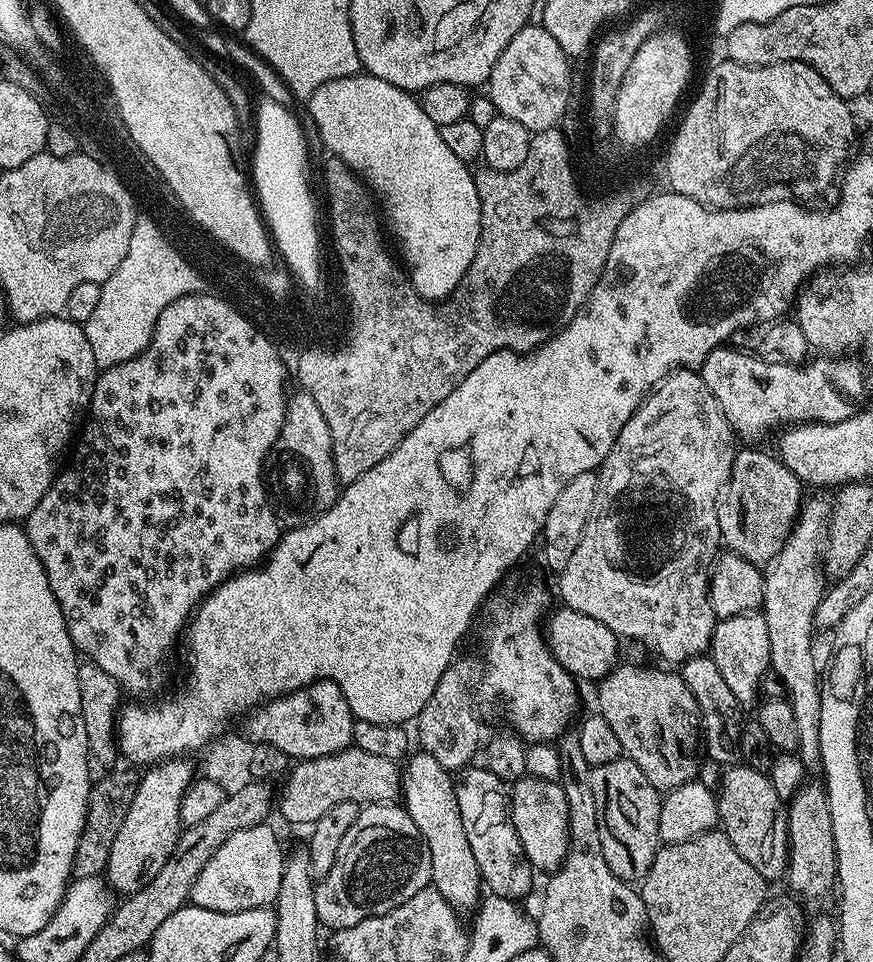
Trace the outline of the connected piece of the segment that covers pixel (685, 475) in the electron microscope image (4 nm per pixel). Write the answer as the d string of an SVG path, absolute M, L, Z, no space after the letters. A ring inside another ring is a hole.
M682 368L671 372L665 380L661 380L638 406L638 410L632 415L630 422L626 422L626 426L622 426L622 434L618 434L618 438L614 438L614 446L610 446L610 454L606 454L606 458L599 466L594 510L590 510L586 530L582 530L582 538L574 550L574 555L571 556L570 562L566 562L564 569L558 573L560 596L564 599L561 600L563 607L573 608L582 614L590 614L590 618L598 618L598 622L602 622L602 626L610 626L610 630L614 630L617 636L625 641L637 640L638 643L645 644L646 647L657 652L662 659L669 660L672 663L669 665L680 666L690 658L705 655L711 649L712 635L718 619L708 597L710 569L718 559L718 553L721 551L719 548L722 548L720 530L716 527L716 510L722 493L727 489L728 479L732 473L732 463L737 451L737 437L726 422L714 394L710 394L710 386L706 386L699 371ZM688 524L693 524L696 529L693 532L688 532Z

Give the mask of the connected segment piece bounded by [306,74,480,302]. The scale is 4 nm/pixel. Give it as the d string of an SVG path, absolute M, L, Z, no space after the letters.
M367 74L334 78L330 82L318 86L318 90L314 90L314 94L307 97L306 104L308 104L308 112L312 115L313 122L316 123L316 132L320 135L321 142L329 148L327 151L331 155L337 156L347 168L351 168L364 181L373 197L378 201L387 227L388 224L392 227L392 232L396 235L397 242L400 243L401 253L399 252L399 255L402 260L402 255L404 255L405 261L403 260L403 263L410 273L410 283L416 289L416 293L423 300L429 302L448 299L454 289L462 282L466 270L470 270L470 262L474 262L474 254L480 245L480 199L476 189L476 178L470 171L469 165L463 164L458 158L454 158L454 154L447 148L446 142L442 142L440 127L434 122L430 122L430 118L426 118L426 110L422 110L419 99L413 93L404 92L398 86L390 86L390 82L382 82L382 78L374 78Z

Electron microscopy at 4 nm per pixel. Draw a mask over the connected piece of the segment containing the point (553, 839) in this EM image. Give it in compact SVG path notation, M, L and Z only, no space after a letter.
M525 774L515 781L511 788L510 807L514 830L518 830L518 842L522 842L522 850L526 850L526 858L537 873L551 874L562 866L570 842L570 818L564 785Z

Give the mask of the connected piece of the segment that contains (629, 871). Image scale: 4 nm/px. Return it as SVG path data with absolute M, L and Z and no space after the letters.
M627 758L593 768L592 789L594 802L598 802L600 845L610 870L620 880L643 881L661 847L658 835L661 793L636 763Z

